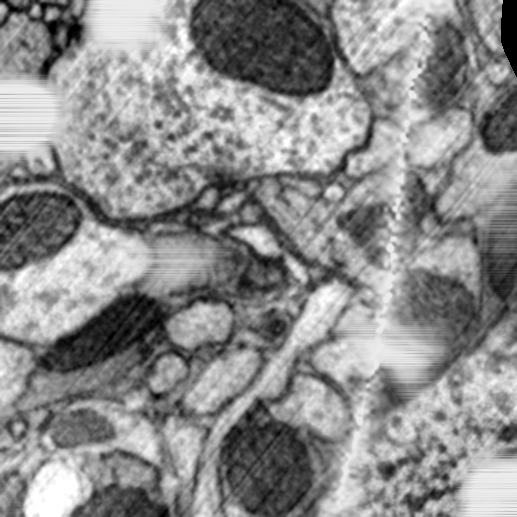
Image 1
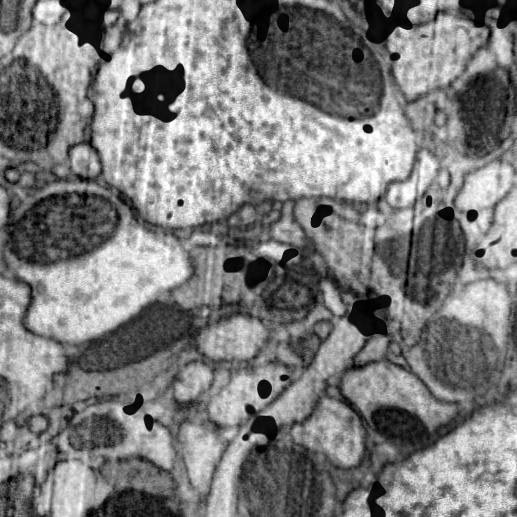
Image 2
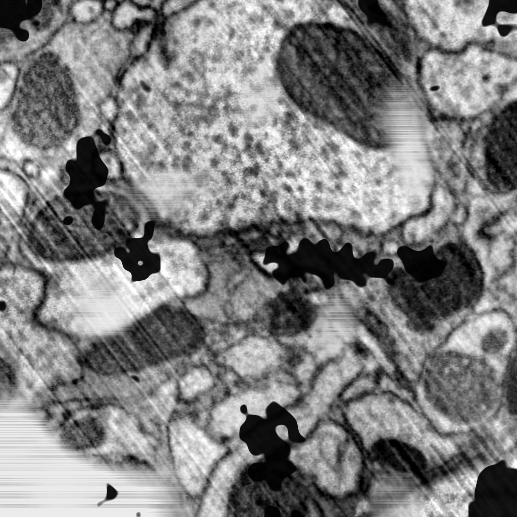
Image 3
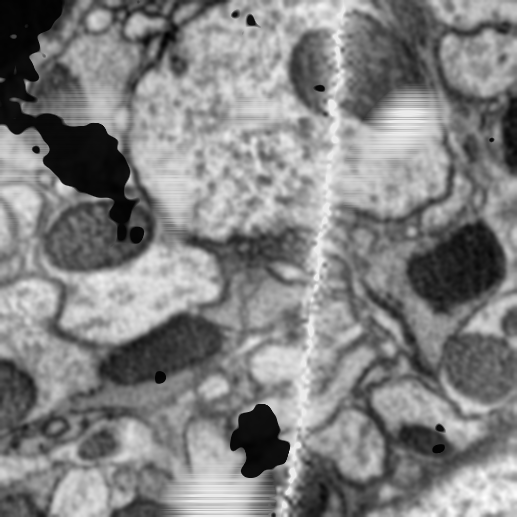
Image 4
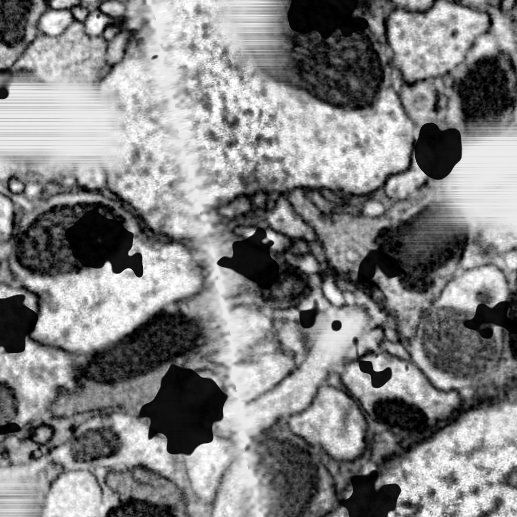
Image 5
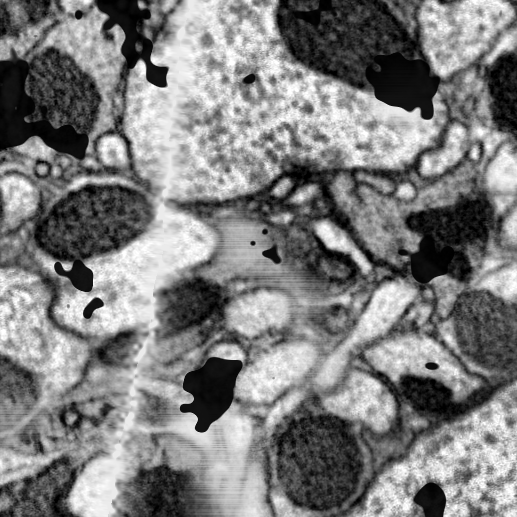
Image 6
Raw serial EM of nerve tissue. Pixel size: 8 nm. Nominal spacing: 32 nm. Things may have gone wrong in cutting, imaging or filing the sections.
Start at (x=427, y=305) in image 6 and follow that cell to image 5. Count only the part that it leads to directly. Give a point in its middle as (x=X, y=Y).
(x=369, y=343)

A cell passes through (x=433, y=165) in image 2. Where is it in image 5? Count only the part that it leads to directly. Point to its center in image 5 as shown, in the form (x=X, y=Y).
(x=400, y=188)

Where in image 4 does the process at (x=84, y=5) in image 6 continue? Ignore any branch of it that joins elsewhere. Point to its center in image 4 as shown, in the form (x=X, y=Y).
(x=100, y=19)

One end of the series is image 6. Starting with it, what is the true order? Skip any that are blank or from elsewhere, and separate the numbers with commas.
6, 1, 2, 5, 3, 4

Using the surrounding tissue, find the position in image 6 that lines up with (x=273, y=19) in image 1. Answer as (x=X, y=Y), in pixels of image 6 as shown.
(x=360, y=15)

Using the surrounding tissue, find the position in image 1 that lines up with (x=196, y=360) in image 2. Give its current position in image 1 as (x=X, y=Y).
(x=171, y=349)

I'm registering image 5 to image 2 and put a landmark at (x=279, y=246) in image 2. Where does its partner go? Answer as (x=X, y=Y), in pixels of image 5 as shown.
(x=276, y=235)

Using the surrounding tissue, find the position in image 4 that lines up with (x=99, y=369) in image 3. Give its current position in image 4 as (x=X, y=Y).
(x=116, y=379)

